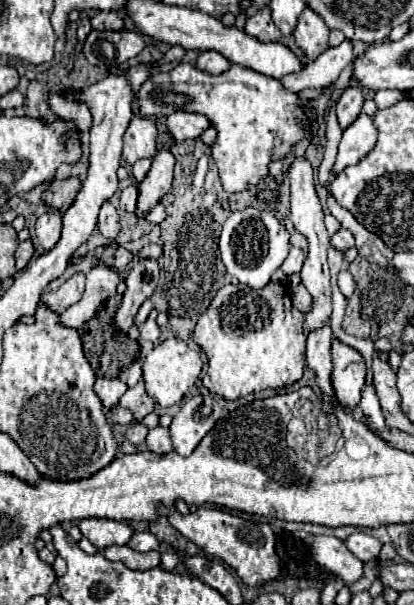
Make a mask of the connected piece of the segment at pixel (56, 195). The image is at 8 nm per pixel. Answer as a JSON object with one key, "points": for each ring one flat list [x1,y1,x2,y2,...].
{"points":[[75,176,65,178,65,180,53,180,47,186,47,190,41,194,41,198,47,206,53,206,53,208,65,212,73,204,79,188,81,188,81,182]]}

